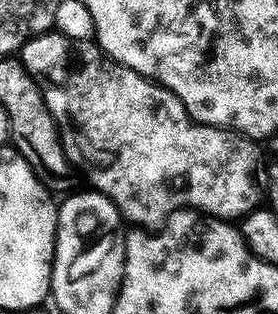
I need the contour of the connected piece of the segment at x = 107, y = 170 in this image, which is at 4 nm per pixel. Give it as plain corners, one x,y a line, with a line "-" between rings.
52,30
44,32
41,36
31,37
18,49
17,56
18,59
22,60
24,66
27,67
27,73
35,81
41,81
47,109
53,114
62,135
67,138
75,136
75,141
72,144
70,141
69,148
73,153
74,159
76,156
88,168
87,176
91,179
90,187
94,191
102,192
103,195
108,196
119,207
119,213
123,216
124,221
130,222
135,226
159,226
162,225
169,214
178,212
181,208
190,208
208,216
215,216
219,220
235,222
246,216
247,213
252,212
260,203
261,188
260,185
259,188
255,185
255,176
257,180
257,164
255,168
256,145
252,141
245,136
239,135
238,132
232,132
226,128
218,128
212,124
198,124
198,122
192,120
183,103
172,92
167,88
163,88
160,84
156,84
154,80
148,80
147,77
137,74
133,69
127,68
123,64
118,64
116,60
111,59
99,47
98,43
91,40
70,40
69,37
61,35
60,32

